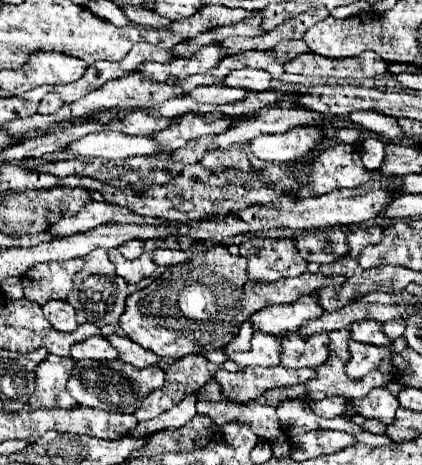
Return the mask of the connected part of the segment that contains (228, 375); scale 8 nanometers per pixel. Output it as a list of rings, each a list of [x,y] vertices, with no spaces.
[[[254,366],[254,368],[244,368],[240,372],[220,370],[214,378],[222,384],[222,392],[226,398],[234,402],[246,402],[246,400],[254,400],[256,396],[262,396],[266,390],[278,386],[304,384],[314,376],[316,376],[314,368],[290,370],[282,366],[272,366],[272,368]]]

